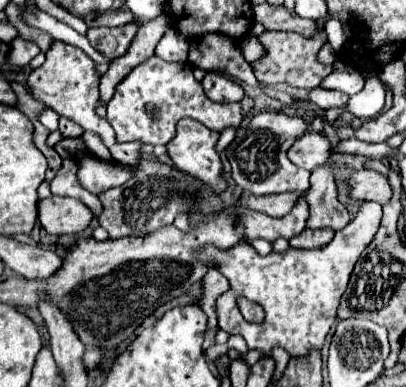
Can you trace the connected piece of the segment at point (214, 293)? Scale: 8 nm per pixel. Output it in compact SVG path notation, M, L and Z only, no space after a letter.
M208 269L208 273L202 279L202 298L199 305L208 317L208 333L217 327L216 299L224 291L228 291L228 281L214 269Z

